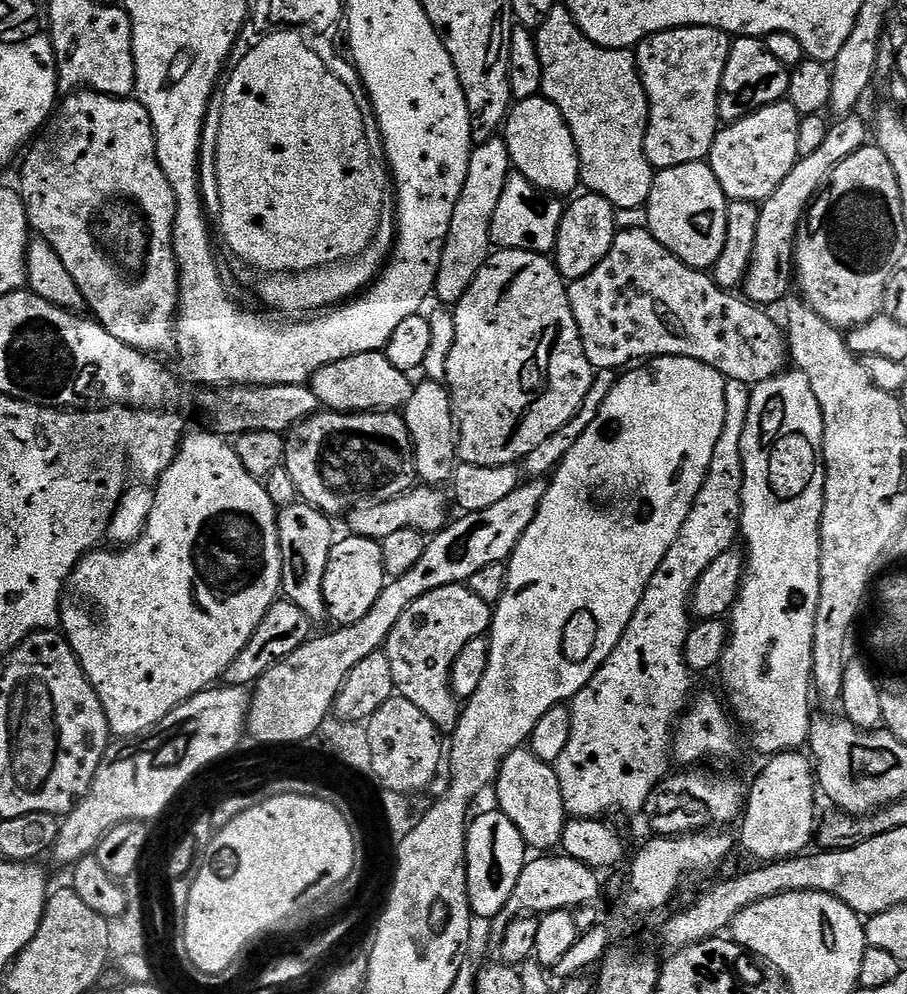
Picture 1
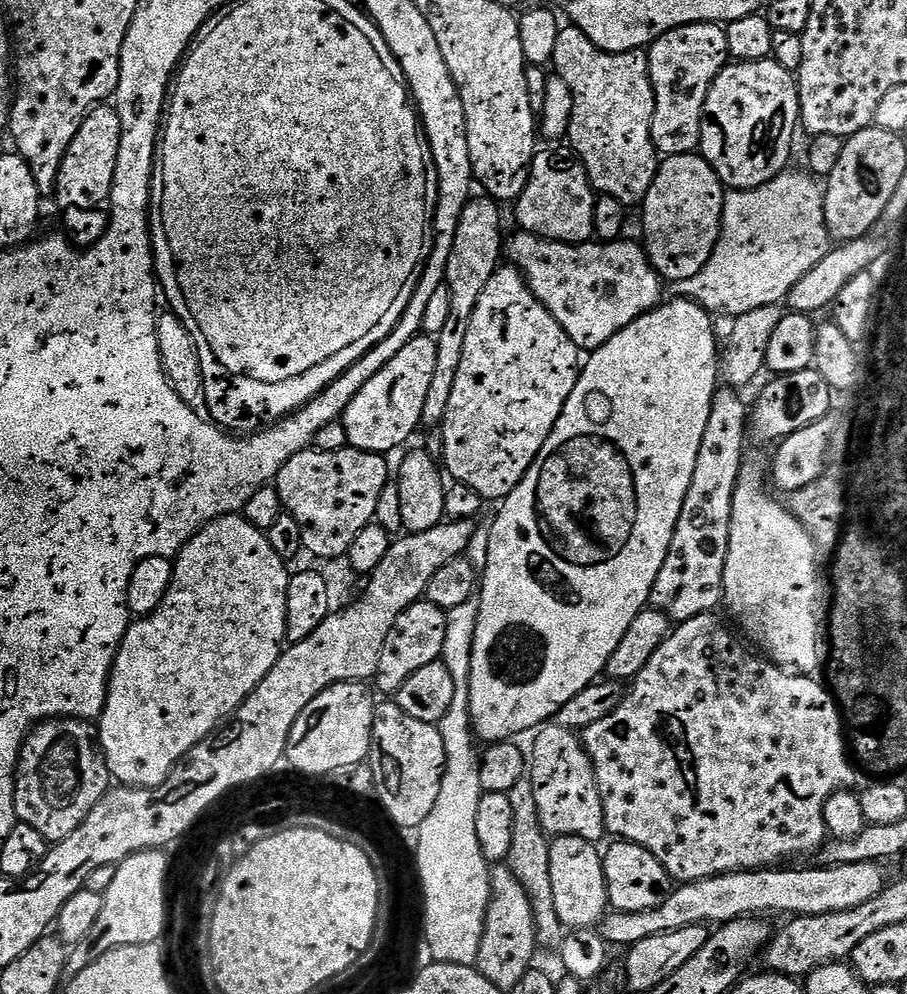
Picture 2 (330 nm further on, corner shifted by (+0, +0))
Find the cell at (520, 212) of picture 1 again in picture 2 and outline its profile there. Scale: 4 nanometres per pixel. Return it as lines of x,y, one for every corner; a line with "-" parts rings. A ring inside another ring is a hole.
571,147
548,148
537,151
526,173
528,185
515,201
516,220
521,229
543,236
546,240
559,240
561,244
583,244
593,239
596,226
594,214
598,193
592,187
580,157

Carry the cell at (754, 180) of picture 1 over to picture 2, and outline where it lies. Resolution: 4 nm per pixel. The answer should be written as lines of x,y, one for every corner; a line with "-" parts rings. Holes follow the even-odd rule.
773,58
729,62
724,65
718,78
714,78
710,94
706,94
698,152
729,189
757,188
789,167
792,139
798,133
799,122
800,93
796,90
796,76
793,73

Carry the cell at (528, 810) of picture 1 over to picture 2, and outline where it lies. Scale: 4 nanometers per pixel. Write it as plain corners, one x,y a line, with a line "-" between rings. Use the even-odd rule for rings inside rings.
558,836
550,843
549,862
551,889
554,890
554,907
561,925
568,930
595,929
610,912
601,849
586,838

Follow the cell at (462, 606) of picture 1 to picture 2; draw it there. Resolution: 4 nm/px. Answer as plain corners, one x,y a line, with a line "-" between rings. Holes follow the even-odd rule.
421,598
409,606
394,622
394,630
386,638
386,646
382,646
382,658
378,658
378,670
374,677
382,691
394,694
410,678
422,670
422,666
430,666
437,663
442,657
442,646
446,642
446,612
445,609
428,603

